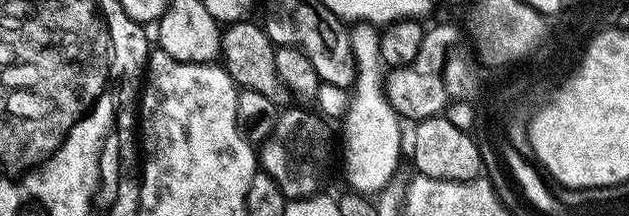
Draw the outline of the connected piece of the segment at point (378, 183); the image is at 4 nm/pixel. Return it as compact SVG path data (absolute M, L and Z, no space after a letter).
M368 22L354 23L349 39L356 61L356 74L341 118L343 124L343 172L352 191L373 196L396 177L401 158L401 125L385 94L387 67L382 59L380 31Z

